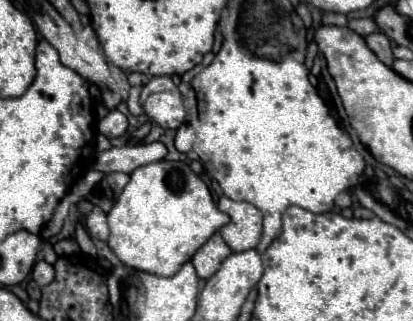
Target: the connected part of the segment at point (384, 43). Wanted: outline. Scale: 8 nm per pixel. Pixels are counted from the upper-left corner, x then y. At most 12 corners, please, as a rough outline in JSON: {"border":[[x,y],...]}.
{"border":[[384,33],[366,37],[366,45],[384,65],[392,65],[392,43]]}

